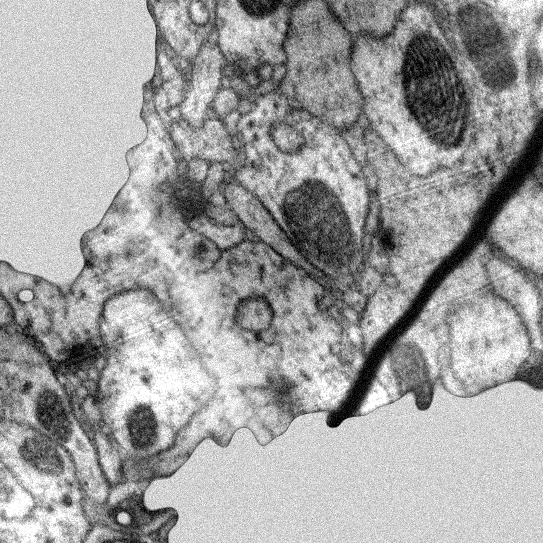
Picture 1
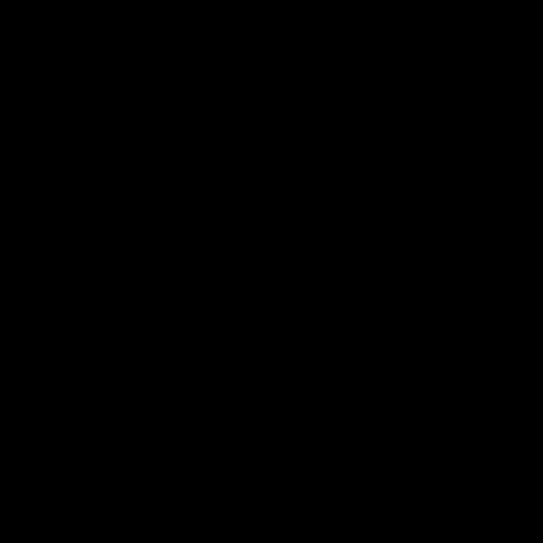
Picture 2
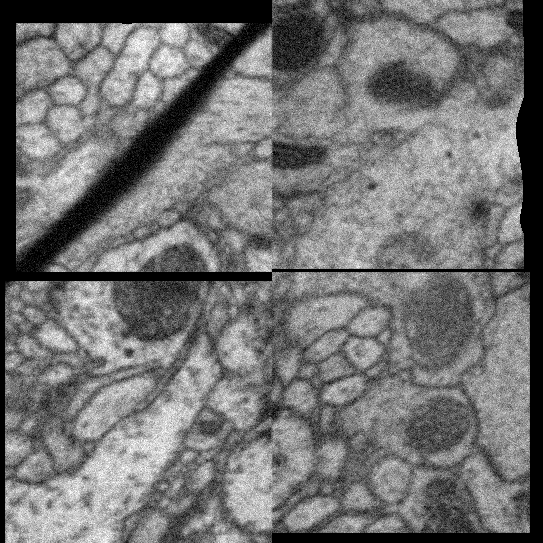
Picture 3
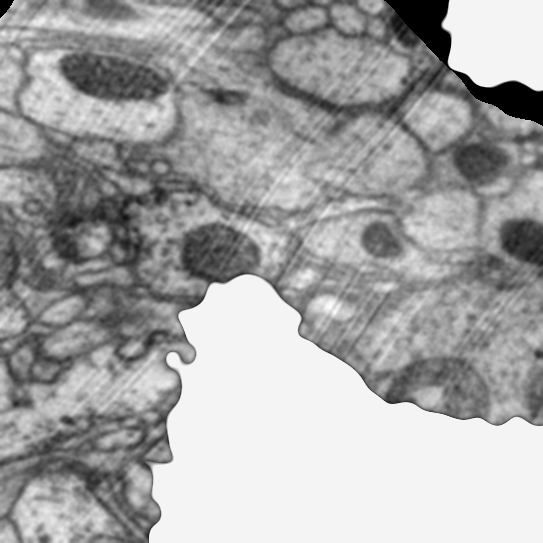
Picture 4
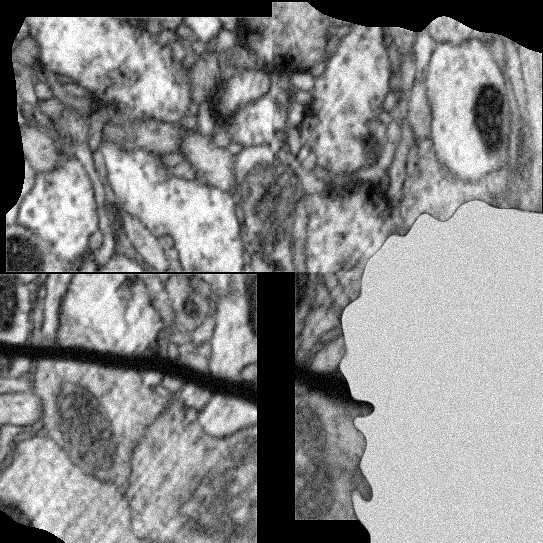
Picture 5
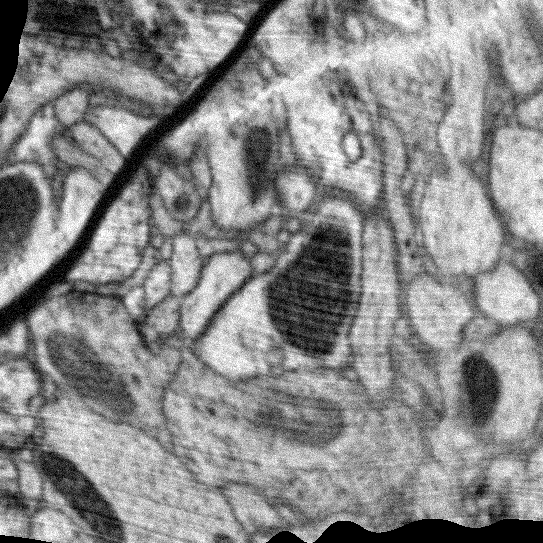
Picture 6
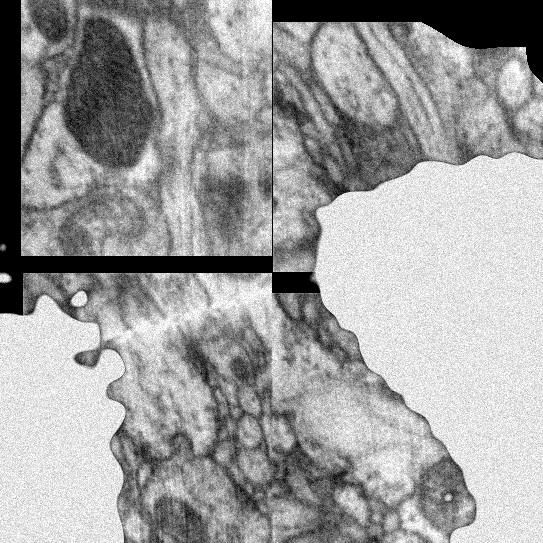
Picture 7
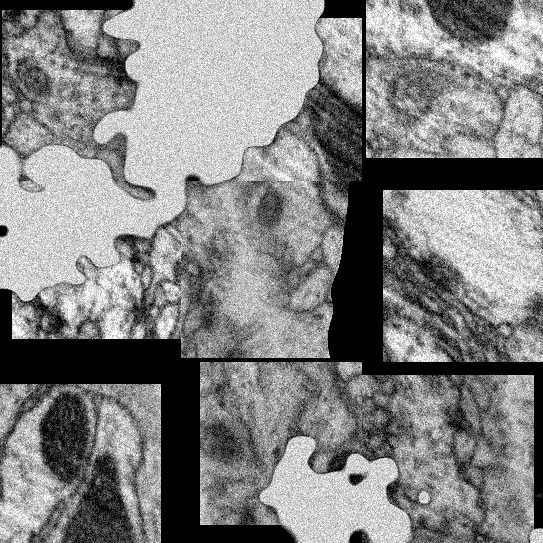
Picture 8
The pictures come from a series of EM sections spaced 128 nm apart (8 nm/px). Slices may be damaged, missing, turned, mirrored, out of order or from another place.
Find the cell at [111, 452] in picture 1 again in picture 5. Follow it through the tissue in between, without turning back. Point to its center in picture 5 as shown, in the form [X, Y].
[57, 283]

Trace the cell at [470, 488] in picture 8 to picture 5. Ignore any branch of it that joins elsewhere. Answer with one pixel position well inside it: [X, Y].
[353, 90]

